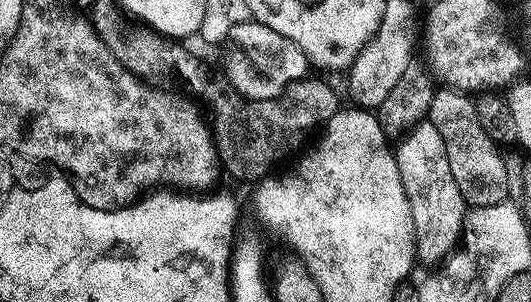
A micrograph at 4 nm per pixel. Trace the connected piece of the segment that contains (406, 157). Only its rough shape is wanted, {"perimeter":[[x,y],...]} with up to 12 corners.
{"perimeter":[[424,119],[394,150],[415,256],[446,262],[465,202],[437,127]]}

